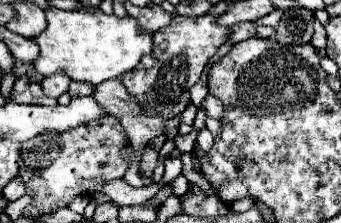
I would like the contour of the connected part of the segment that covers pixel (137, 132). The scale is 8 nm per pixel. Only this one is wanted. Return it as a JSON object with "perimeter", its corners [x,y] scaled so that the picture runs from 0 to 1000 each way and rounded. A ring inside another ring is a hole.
{"perimeter":[[[337,354],[326,372],[296,372],[279,390],[273,417],[296,462],[314,462],[326,480],[326,516],[337,516],[355,552],[355,570],[372,596],[372,623],[396,659],[396,713],[381,735],[364,785],[364,807],[390,839],[419,834],[408,794],[408,677],[460,605],[484,587],[484,525],[472,516],[431,516],[413,498],[413,471],[396,453],[396,435],[367,399],[355,354]]]}

